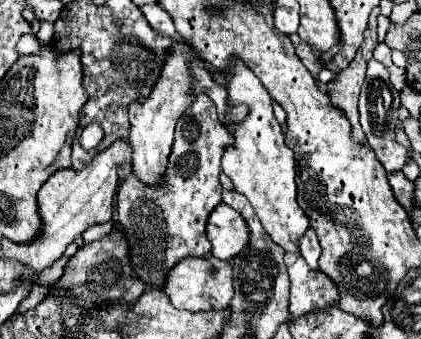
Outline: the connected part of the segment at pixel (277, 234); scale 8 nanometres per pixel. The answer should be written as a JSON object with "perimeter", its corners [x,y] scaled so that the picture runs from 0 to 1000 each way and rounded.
{"perimeter":[[[553,177],[549,206],[530,212],[530,224],[539,236],[544,307],[591,313],[591,342],[582,348],[582,360],[568,372],[544,372],[544,383],[558,401],[558,431],[539,437],[530,454],[530,507],[553,531],[558,560],[596,596],[644,708],[663,720],[677,743],[710,743],[705,720],[734,673],[734,643],[701,590],[701,472],[691,437],[677,431],[677,401],[667,389],[663,360],[648,342],[644,283],[620,254],[615,230],[568,177]]]}

